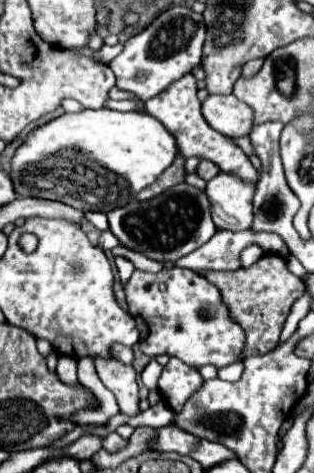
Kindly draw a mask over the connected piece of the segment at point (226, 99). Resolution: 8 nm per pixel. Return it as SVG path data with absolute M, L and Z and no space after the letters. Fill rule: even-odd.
M233 94L209 96L201 108L205 120L225 136L241 138L253 130L253 110Z

